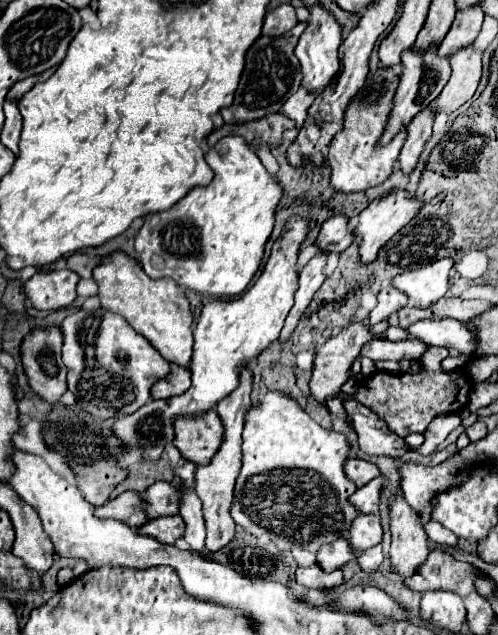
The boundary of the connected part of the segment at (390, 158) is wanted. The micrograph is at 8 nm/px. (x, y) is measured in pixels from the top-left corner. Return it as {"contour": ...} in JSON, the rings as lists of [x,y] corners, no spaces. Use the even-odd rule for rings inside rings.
{"contour":[[[394,66],[394,68],[380,68],[380,72],[370,74],[362,90],[346,106],[344,128],[332,138],[330,154],[328,154],[328,162],[332,166],[332,186],[336,190],[340,192],[368,190],[372,186],[382,184],[392,174],[392,168],[398,162],[400,148],[406,140],[406,126],[400,128],[400,132],[392,138],[390,144],[380,146],[378,140],[382,138],[388,126],[388,120],[390,120],[390,112],[394,106],[394,94],[400,82],[400,72],[402,68]]]}

